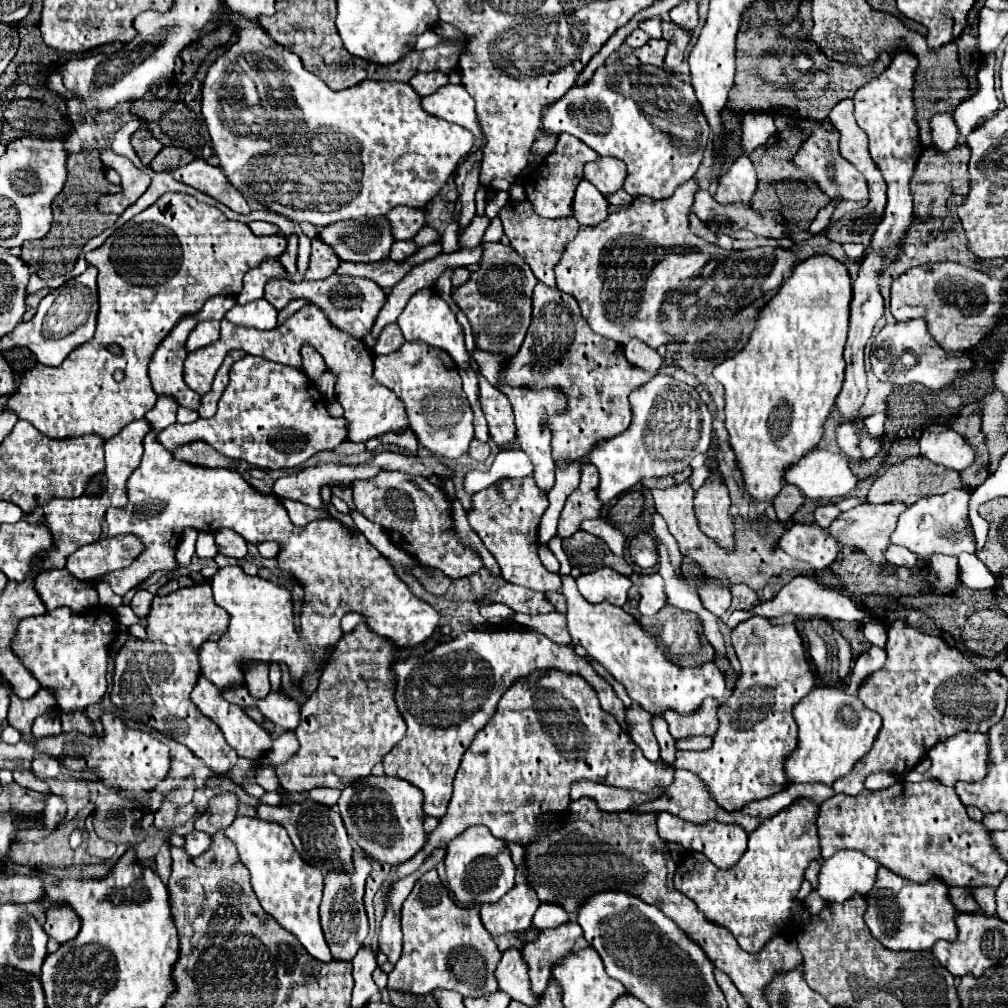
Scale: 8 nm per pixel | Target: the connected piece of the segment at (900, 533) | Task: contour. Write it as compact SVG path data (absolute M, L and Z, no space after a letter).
M949 491L945 495L935 495L935 497L923 497L915 505L907 507L907 511L899 517L897 529L891 535L893 545L903 545L915 555L929 559L935 553L943 555L953 555L957 557L959 553L975 553L977 543L973 537L973 531L969 529L969 499L973 491Z

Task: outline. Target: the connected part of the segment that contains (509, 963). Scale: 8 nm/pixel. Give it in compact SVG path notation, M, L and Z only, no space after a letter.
M509 949L503 953L503 959L495 971L499 979L499 989L505 991L511 999L525 1003L527 1007L535 1007L539 997L531 993L529 977L527 977L527 965L523 961L521 951Z

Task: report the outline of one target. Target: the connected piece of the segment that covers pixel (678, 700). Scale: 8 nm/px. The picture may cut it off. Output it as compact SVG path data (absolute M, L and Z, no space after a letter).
M571 575L563 577L561 591L567 597L567 625L573 637L573 645L581 645L587 655L601 663L611 673L611 677L625 687L627 695L643 709L649 709L649 713L661 715L663 711L671 709L687 715L695 713L699 703L703 703L707 697L725 697L725 679L715 663L701 667L679 667L669 661L667 653L663 653L663 647L659 641L655 641L655 633L647 633L641 623L621 607L611 603L589 603L579 593Z

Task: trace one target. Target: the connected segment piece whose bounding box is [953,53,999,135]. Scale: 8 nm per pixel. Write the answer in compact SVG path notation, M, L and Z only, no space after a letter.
M995 53L985 59L985 65L977 73L979 91L953 111L953 119L961 135L969 135L981 123L981 119L985 119L985 115L995 115L999 109L999 101L993 89L993 65Z

